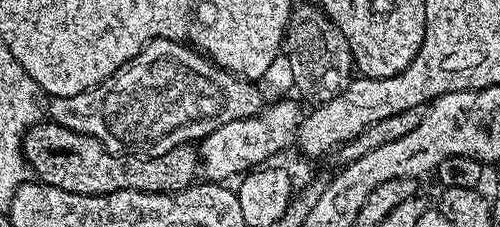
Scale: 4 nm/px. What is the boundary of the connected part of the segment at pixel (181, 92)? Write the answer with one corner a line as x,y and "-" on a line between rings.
155,38
143,49
137,52
137,56
133,56
133,60
129,60
121,68
117,68
117,72
113,72
113,76
109,76
101,84
97,84
93,88
89,88
85,92
81,92
77,96
65,96
64,98
51,98
46,103
46,113
49,115
50,121
57,123
59,126
69,128
78,134
85,136
93,136
107,150
112,150
115,154
132,154
134,158
156,158
165,152
169,152
178,146
198,143
205,136
209,136
209,132
213,132
217,128
221,128
221,124
229,124
233,120
241,120
242,118
251,118
254,114
260,113
264,109
265,99
259,93
259,87
254,81
236,78
227,70
222,70
216,66
206,54
192,48
186,42
176,42
174,38

